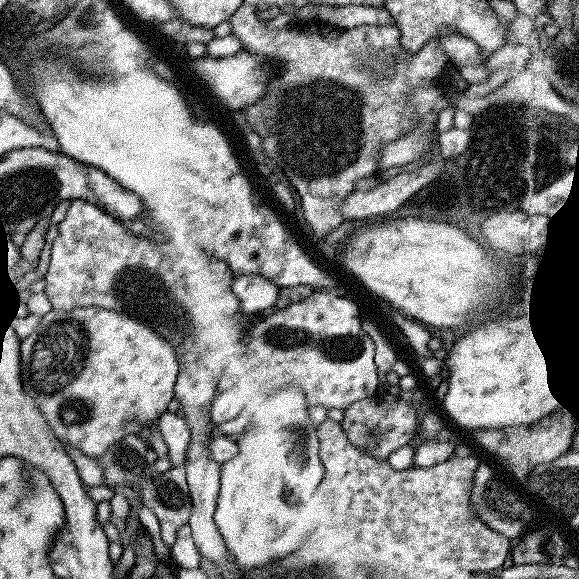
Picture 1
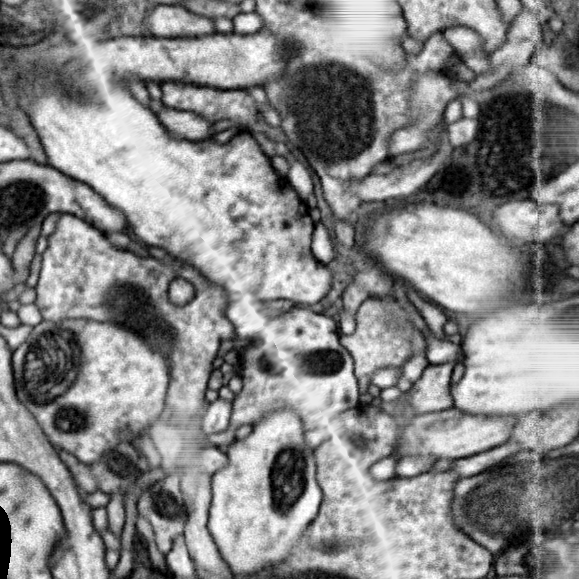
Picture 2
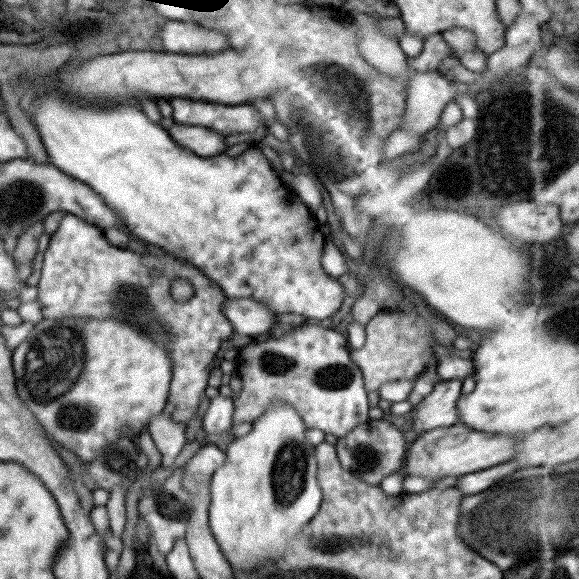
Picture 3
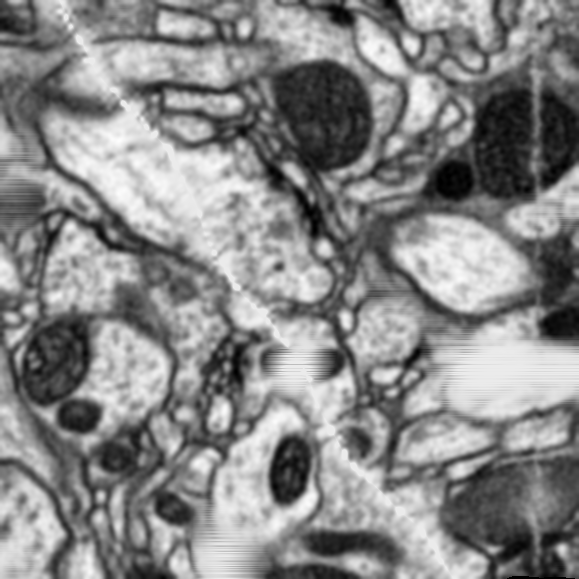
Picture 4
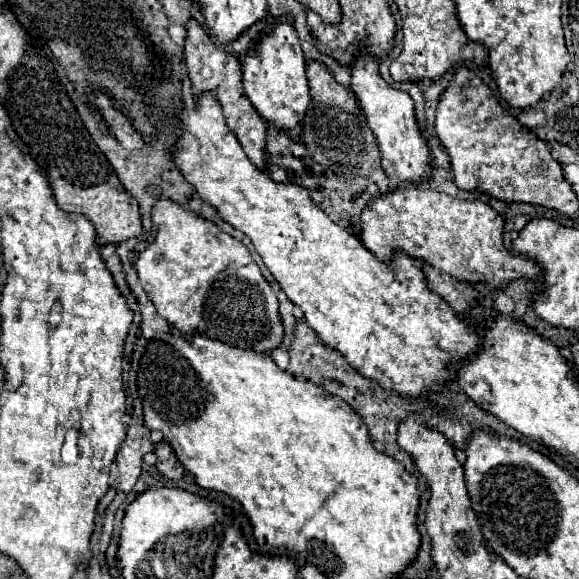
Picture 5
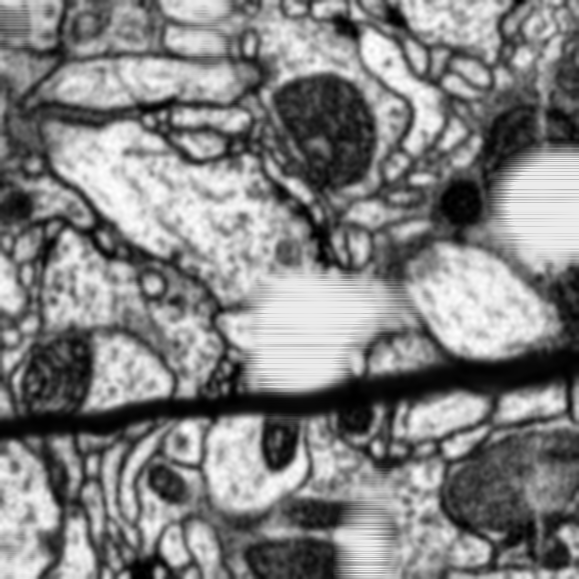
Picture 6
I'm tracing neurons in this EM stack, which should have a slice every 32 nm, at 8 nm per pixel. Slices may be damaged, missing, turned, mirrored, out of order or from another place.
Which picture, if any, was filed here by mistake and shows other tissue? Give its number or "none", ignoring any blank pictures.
5

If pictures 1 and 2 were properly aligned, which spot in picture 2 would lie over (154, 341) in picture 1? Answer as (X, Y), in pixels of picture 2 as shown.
(143, 353)

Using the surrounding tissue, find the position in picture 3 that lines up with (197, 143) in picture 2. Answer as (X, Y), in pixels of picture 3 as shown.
(206, 158)

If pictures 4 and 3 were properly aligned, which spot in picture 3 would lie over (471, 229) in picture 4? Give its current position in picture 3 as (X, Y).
(470, 229)

